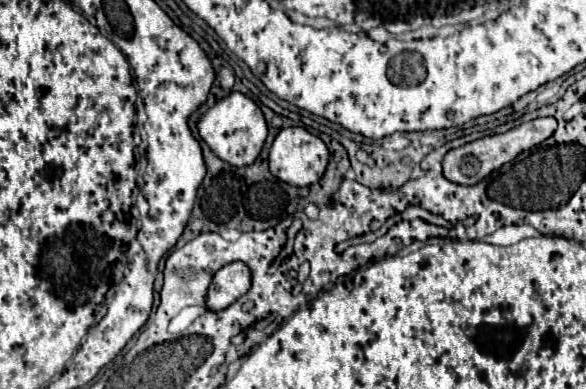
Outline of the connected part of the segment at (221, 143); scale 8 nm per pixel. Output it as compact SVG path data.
M233 92L227 98L219 100L213 108L207 110L207 114L201 116L197 126L199 126L201 138L211 146L211 150L221 160L233 166L253 164L267 138L267 124L265 124L261 108L253 100L243 96L241 92Z

